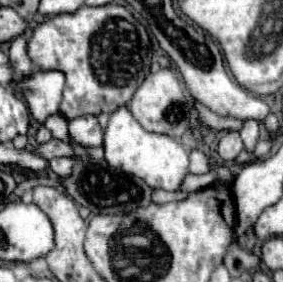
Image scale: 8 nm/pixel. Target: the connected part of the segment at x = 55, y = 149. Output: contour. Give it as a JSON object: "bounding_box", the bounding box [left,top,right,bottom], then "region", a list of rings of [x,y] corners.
{"bounding_box":[38,139,74,159],"region":[[[50,139],[48,143],[40,145],[38,153],[44,159],[52,159],[52,157],[74,157],[74,149],[70,147],[70,143],[60,141],[60,139]]]}

